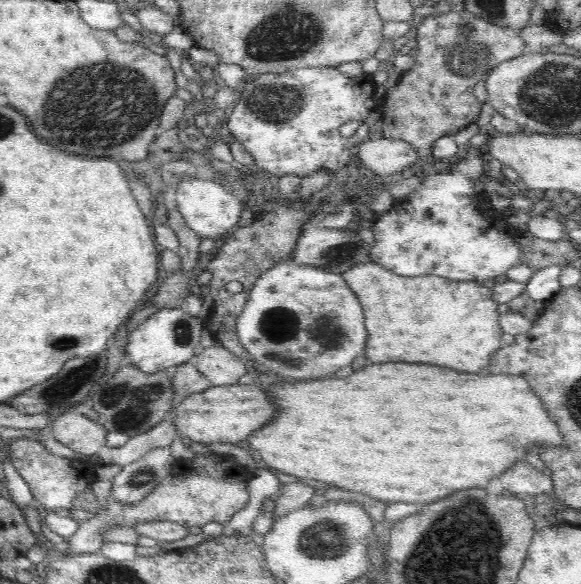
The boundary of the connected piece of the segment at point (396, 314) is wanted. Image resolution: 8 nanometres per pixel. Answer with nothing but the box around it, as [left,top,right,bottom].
[343,262,504,373]

